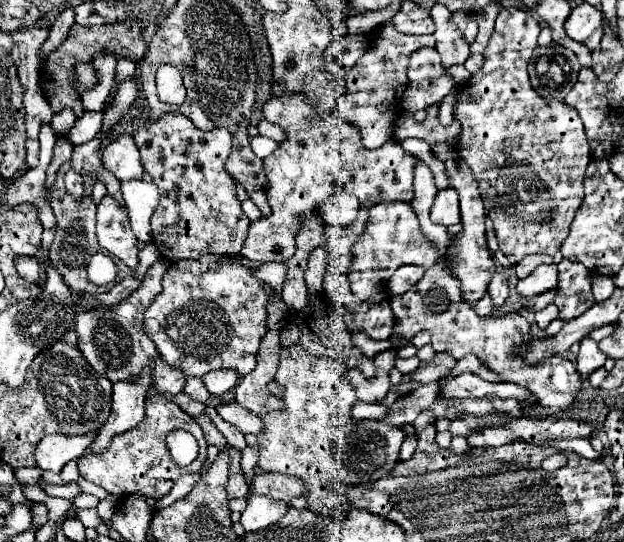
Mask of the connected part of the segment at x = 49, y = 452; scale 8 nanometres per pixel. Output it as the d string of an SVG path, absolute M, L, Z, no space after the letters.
M46 435L36 447L38 467L60 473L68 461L80 459L92 441L94 435Z

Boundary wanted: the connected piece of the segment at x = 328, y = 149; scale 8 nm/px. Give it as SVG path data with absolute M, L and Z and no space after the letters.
M284 95L280 99L270 99L264 105L264 119L280 125L286 131L288 139L282 145L278 145L278 149L268 159L264 159L264 169L266 169L266 175L270 181L268 203L272 207L272 215L262 217L250 225L248 237L240 251L242 257L246 257L254 263L288 261L296 249L294 237L300 231L298 217L304 213L312 213L314 209L318 209L322 205L322 201L326 201L330 195L334 195L338 191L346 191L346 193L358 197L358 201L362 205L374 205L380 201L410 203L410 199L414 199L414 187L412 187L414 157L404 153L404 149L400 147L398 141L388 141L380 149L370 151L370 149L362 147L360 131L354 125L336 119L332 113L318 115L314 111L314 107L310 103L306 103L306 99L302 95Z

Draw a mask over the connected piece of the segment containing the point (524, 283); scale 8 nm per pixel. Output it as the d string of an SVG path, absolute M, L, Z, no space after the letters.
M540 265L534 269L532 275L516 283L516 291L522 297L536 297L536 295L556 289L556 285L558 285L556 265Z

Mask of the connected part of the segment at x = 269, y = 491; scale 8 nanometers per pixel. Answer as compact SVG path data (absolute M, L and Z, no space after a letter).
M260 473L252 483L252 491L288 503L290 499L304 495L304 483L298 477L282 473Z

